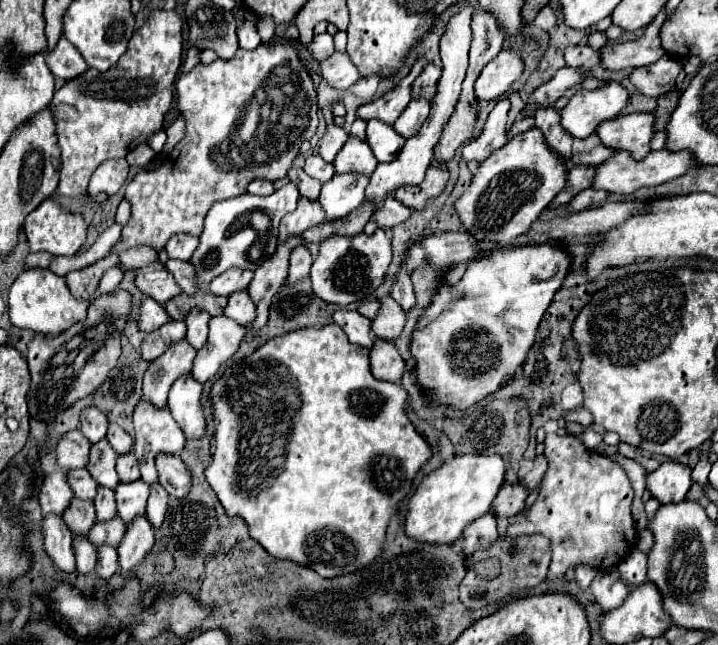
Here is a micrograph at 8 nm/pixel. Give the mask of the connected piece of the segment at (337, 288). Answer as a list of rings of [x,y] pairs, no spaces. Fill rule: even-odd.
[[[378,227],[374,235],[358,233],[354,237],[334,235],[320,243],[318,257],[314,259],[310,279],[314,293],[326,303],[336,303],[346,307],[350,303],[360,303],[368,299],[384,281],[388,265],[392,261],[392,247],[388,233]]]

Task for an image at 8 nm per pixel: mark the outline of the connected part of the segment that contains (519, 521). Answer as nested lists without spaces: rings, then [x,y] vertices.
[[[546,435],[544,455],[548,469],[542,477],[538,497],[528,511],[508,519],[506,535],[544,535],[550,541],[550,579],[562,577],[570,567],[590,565],[594,569],[616,567],[634,547],[636,529],[630,515],[634,489],[626,471],[600,453],[582,449],[572,435]]]

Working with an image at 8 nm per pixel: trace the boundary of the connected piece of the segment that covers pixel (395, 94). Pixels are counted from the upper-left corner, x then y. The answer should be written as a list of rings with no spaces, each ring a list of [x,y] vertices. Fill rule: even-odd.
[[[418,59],[410,73],[396,85],[392,87],[386,95],[370,101],[370,103],[364,103],[358,107],[358,117],[362,117],[364,121],[370,121],[370,119],[382,119],[386,123],[394,123],[400,113],[406,109],[406,105],[410,103],[410,85],[412,81],[420,75],[420,71],[424,69],[426,65],[426,59]]]

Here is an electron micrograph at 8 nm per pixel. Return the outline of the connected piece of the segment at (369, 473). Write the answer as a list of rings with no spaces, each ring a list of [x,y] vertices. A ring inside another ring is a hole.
[[[328,323],[320,329],[312,329],[312,327],[298,329],[298,331],[290,331],[290,333],[282,335],[282,337],[274,337],[274,339],[266,341],[260,349],[256,349],[250,357],[232,359],[232,363],[228,363],[224,375],[212,385],[210,403],[212,403],[212,415],[216,419],[216,431],[214,431],[212,463],[204,471],[206,481],[216,491],[226,513],[238,515],[240,519],[244,519],[250,529],[250,537],[254,541],[258,541],[272,557],[288,559],[298,565],[312,567],[322,577],[338,577],[338,575],[362,569],[380,553],[382,543],[386,539],[386,527],[390,523],[390,517],[394,515],[398,501],[402,501],[410,493],[414,475],[432,455],[430,445],[424,441],[424,437],[414,429],[414,425],[406,417],[406,411],[404,411],[406,399],[408,399],[408,393],[404,391],[402,385],[378,381],[372,377],[368,351],[352,345],[348,341],[346,333],[336,323]],[[284,387],[288,387],[288,389],[294,387],[294,391],[298,393],[298,399],[294,401],[294,405],[292,405],[292,401],[282,403],[282,397],[284,397],[282,389]]]

